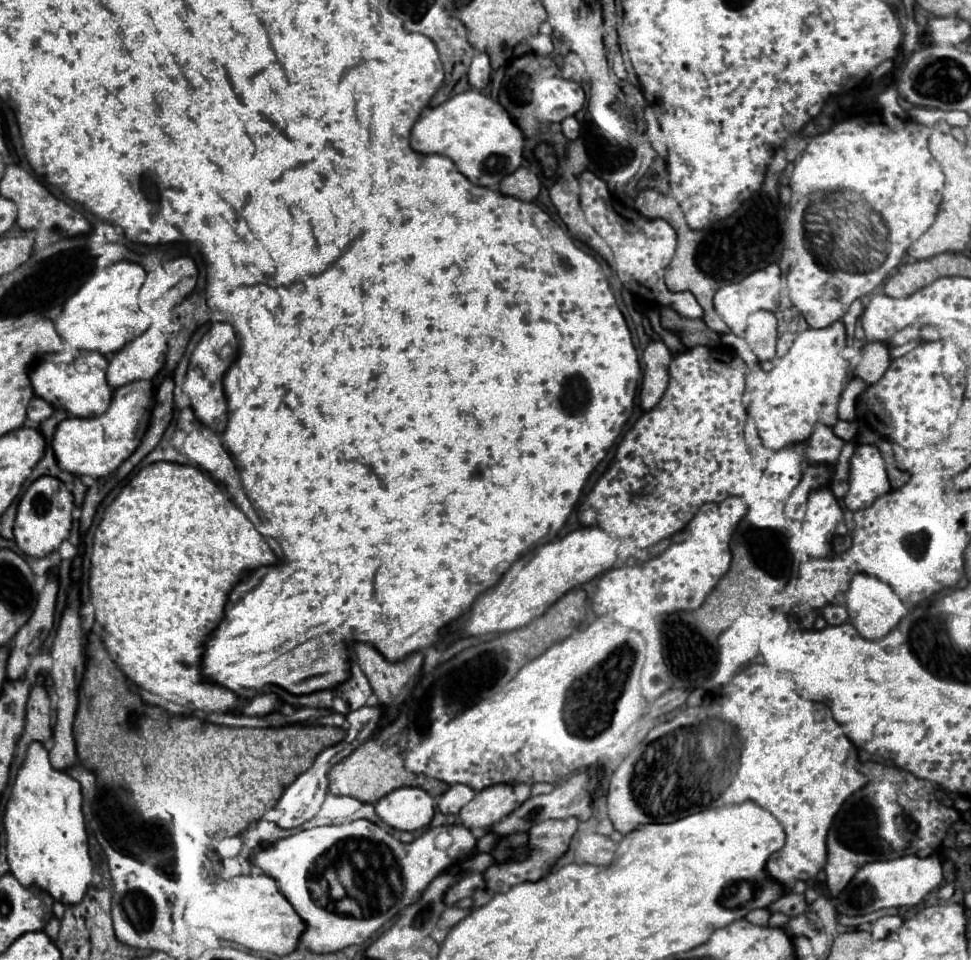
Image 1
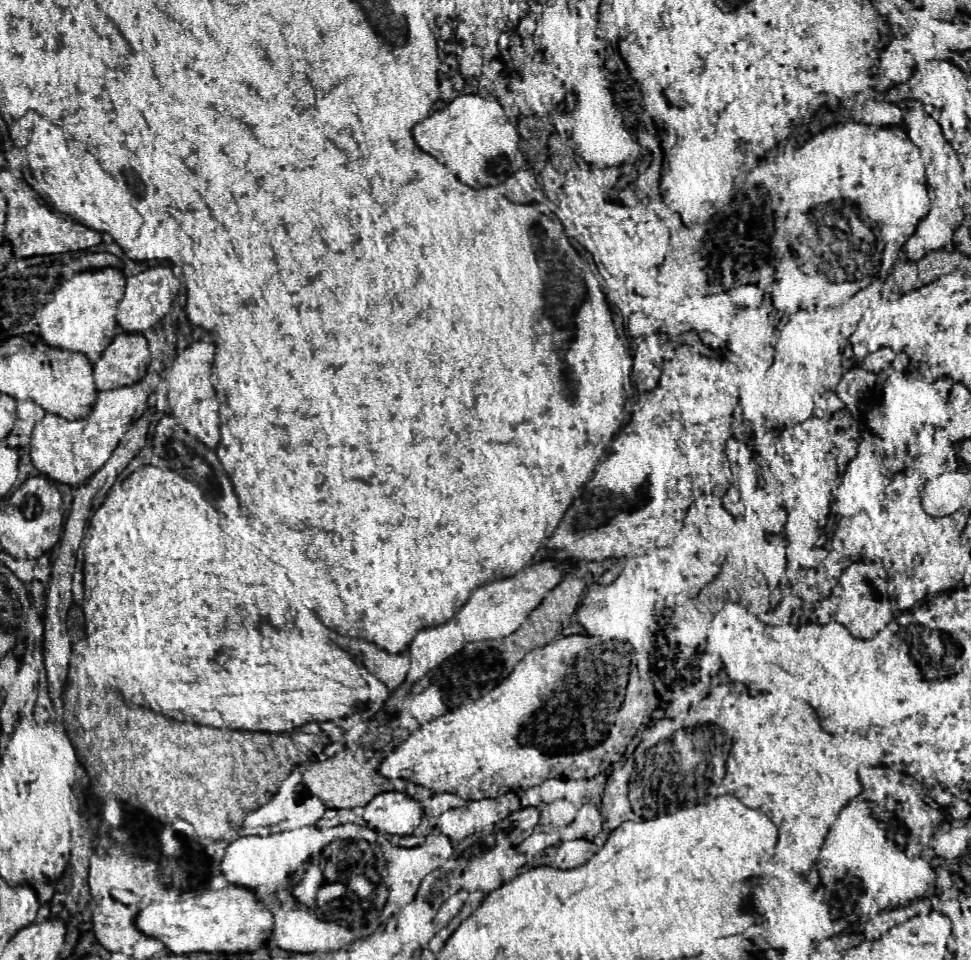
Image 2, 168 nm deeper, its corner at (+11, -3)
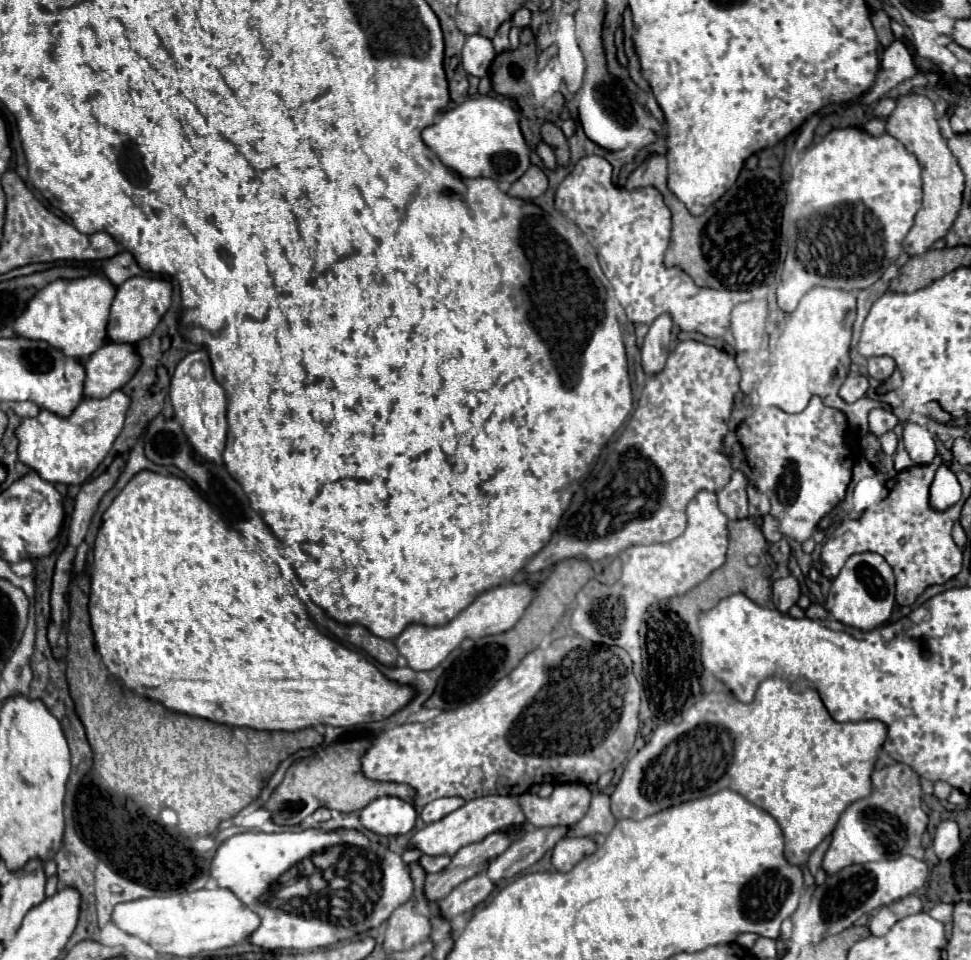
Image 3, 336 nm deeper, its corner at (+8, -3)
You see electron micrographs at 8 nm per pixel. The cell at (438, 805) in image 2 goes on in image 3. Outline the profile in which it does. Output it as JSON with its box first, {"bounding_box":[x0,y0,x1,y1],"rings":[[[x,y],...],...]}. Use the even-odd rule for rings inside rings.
{"bounding_box":[421,798,465,824],"rings":[[[437,798],[433,802],[429,802],[423,810],[421,810],[421,818],[425,824],[431,824],[439,818],[443,818],[445,814],[461,808],[465,804],[463,798]]]}

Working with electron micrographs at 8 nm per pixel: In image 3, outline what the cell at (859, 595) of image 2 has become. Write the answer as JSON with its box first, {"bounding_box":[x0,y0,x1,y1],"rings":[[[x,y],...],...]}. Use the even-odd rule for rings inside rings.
{"bounding_box":[827,552,895,632],"rings":[[[863,552],[853,554],[845,566],[841,568],[839,576],[833,580],[831,592],[827,596],[827,602],[833,602],[829,612],[835,620],[859,628],[863,632],[875,630],[877,626],[885,624],[893,612],[895,604],[895,578],[891,572],[891,566],[883,560],[883,556],[875,552]]]}

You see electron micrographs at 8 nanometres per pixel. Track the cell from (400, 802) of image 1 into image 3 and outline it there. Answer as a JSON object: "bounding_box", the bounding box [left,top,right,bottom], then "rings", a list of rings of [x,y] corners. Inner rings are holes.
{"bounding_box":[361,796,417,836],"rings":[[[381,796],[367,804],[361,814],[361,824],[381,836],[407,834],[417,822],[417,810],[411,802],[395,796]]]}

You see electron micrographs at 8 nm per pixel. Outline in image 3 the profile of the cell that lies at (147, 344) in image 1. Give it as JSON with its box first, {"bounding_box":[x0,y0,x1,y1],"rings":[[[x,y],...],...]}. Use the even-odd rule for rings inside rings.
{"bounding_box":[85,342,141,398],"rings":[[[105,342],[103,348],[93,352],[85,362],[85,396],[103,398],[113,390],[123,388],[139,370],[141,356],[133,344]]]}

